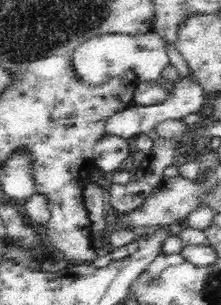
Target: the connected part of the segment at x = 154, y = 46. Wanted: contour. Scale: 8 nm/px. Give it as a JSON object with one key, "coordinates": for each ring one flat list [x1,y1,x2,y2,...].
{"coordinates":[[154,31,142,36,126,36,125,34,100,34,82,42,72,52,72,67,80,84,86,86,102,86,126,70,134,70,137,80,158,80,164,68,171,65,166,50,167,42]]}

